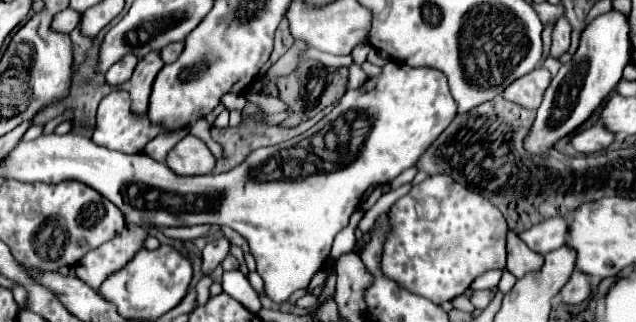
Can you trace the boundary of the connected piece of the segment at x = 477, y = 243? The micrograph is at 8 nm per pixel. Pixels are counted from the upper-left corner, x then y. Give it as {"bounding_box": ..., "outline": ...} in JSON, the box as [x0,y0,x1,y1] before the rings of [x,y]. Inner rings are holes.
{"bounding_box":[381,175,507,303],"outline":[[[433,175],[423,183],[415,185],[405,197],[401,197],[389,209],[391,231],[385,235],[381,271],[385,277],[401,285],[403,289],[431,299],[433,303],[451,301],[457,295],[463,295],[469,285],[489,269],[505,269],[505,235],[507,223],[501,211],[493,207],[485,197],[453,183],[449,175]]]}

